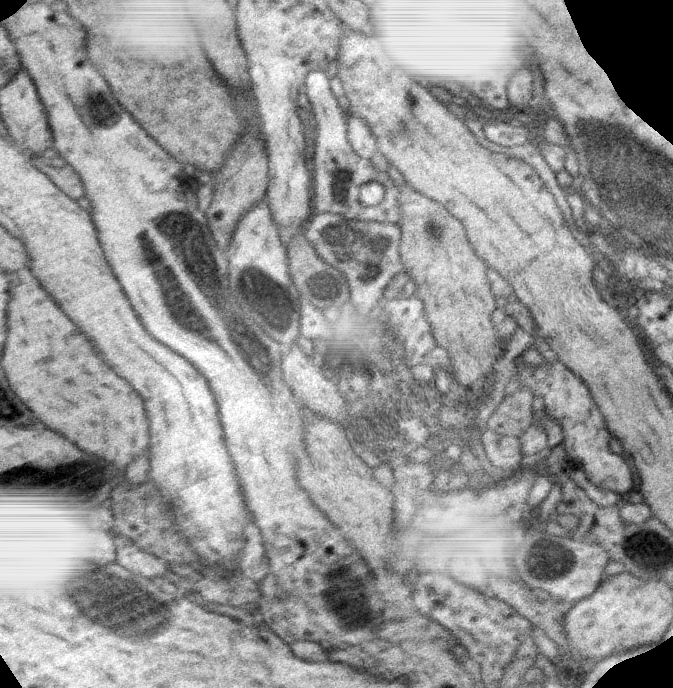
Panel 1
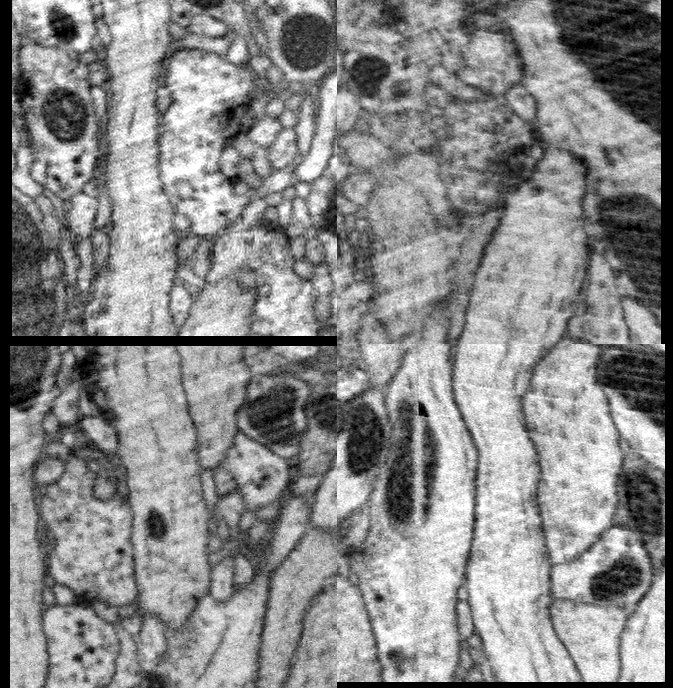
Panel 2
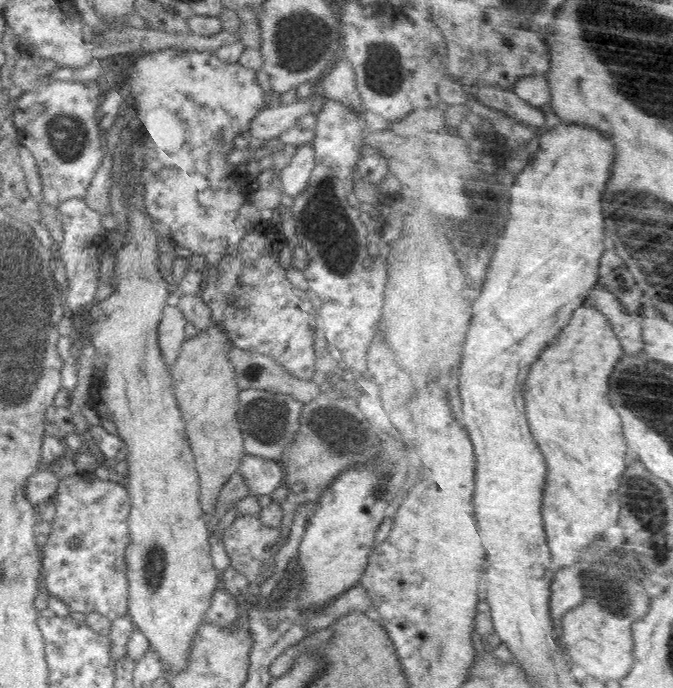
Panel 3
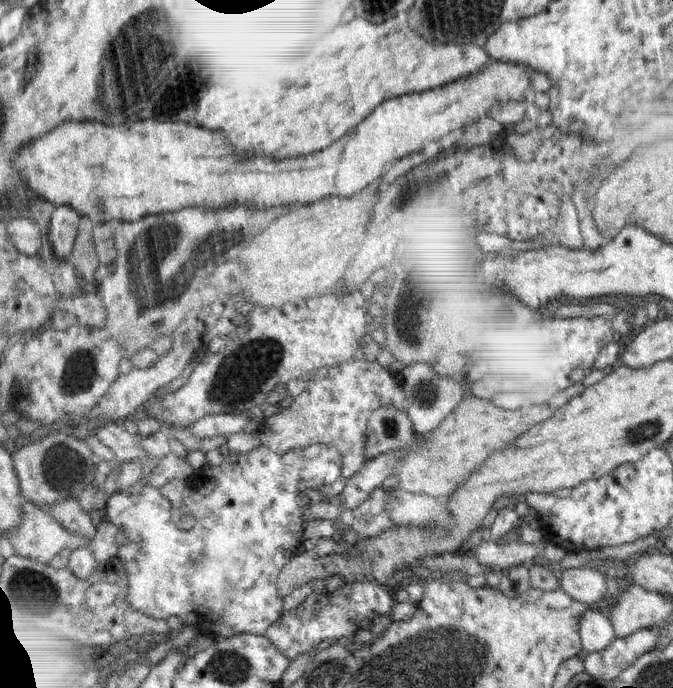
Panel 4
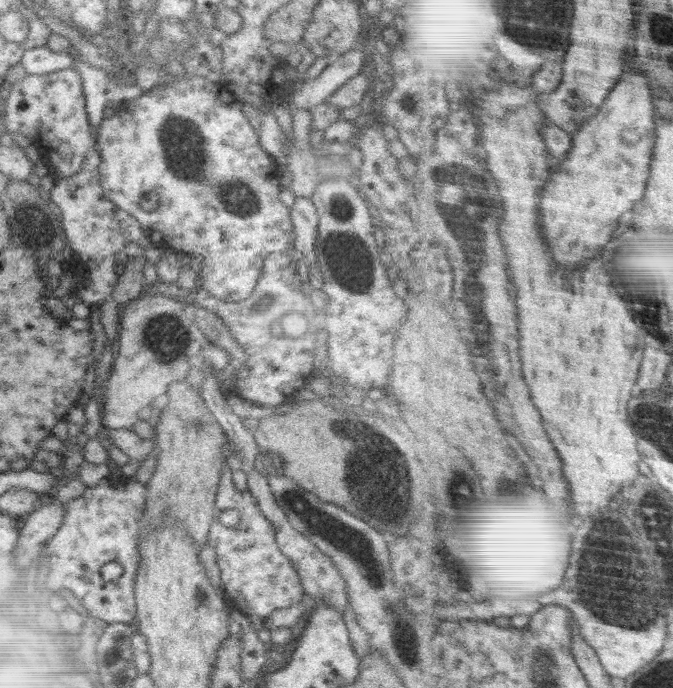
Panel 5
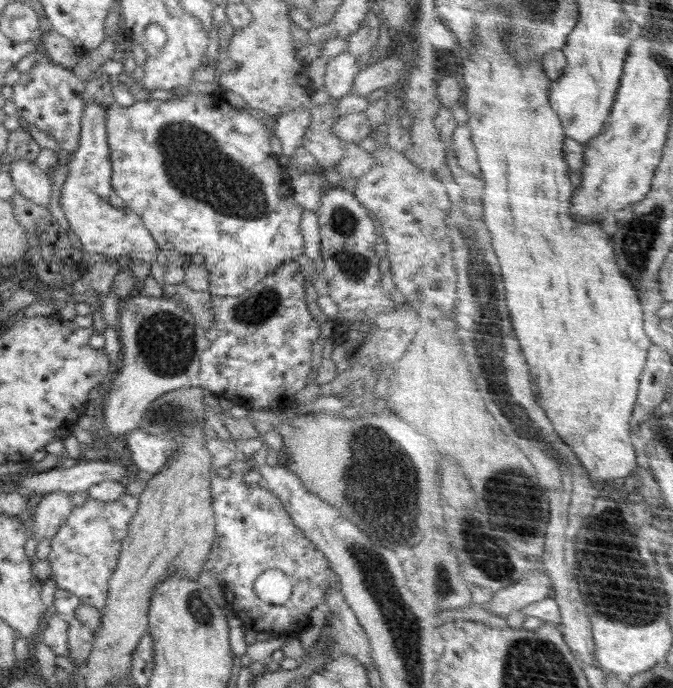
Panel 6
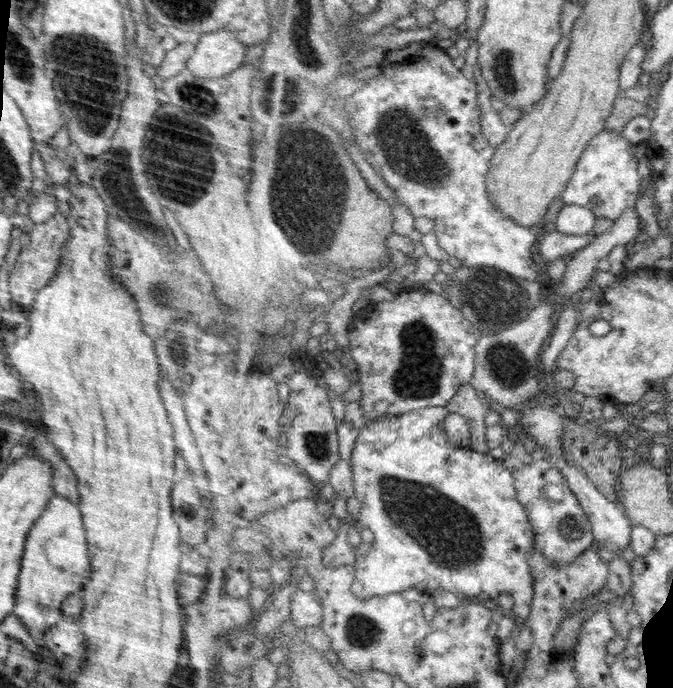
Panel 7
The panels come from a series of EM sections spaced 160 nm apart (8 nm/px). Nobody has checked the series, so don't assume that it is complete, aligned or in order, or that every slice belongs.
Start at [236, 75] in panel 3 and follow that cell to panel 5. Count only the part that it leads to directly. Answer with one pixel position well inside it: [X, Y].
[218, 190]

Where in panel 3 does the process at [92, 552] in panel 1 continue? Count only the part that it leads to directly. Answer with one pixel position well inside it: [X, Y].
[664, 341]

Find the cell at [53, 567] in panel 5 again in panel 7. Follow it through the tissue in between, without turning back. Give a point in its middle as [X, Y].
[607, 169]

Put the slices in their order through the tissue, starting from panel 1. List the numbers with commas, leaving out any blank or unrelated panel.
1, 2, 3, 4, 5, 6, 7

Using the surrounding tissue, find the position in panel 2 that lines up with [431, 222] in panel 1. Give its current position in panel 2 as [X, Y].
[200, 394]

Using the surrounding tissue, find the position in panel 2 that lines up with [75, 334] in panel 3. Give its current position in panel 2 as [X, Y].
[81, 319]

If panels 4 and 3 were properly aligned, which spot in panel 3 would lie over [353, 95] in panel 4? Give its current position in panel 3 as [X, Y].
[558, 439]

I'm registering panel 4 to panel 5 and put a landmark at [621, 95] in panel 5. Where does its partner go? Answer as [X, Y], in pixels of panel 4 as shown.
[4, 163]

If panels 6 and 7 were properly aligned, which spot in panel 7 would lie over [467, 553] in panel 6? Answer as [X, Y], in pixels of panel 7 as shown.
[234, 120]

